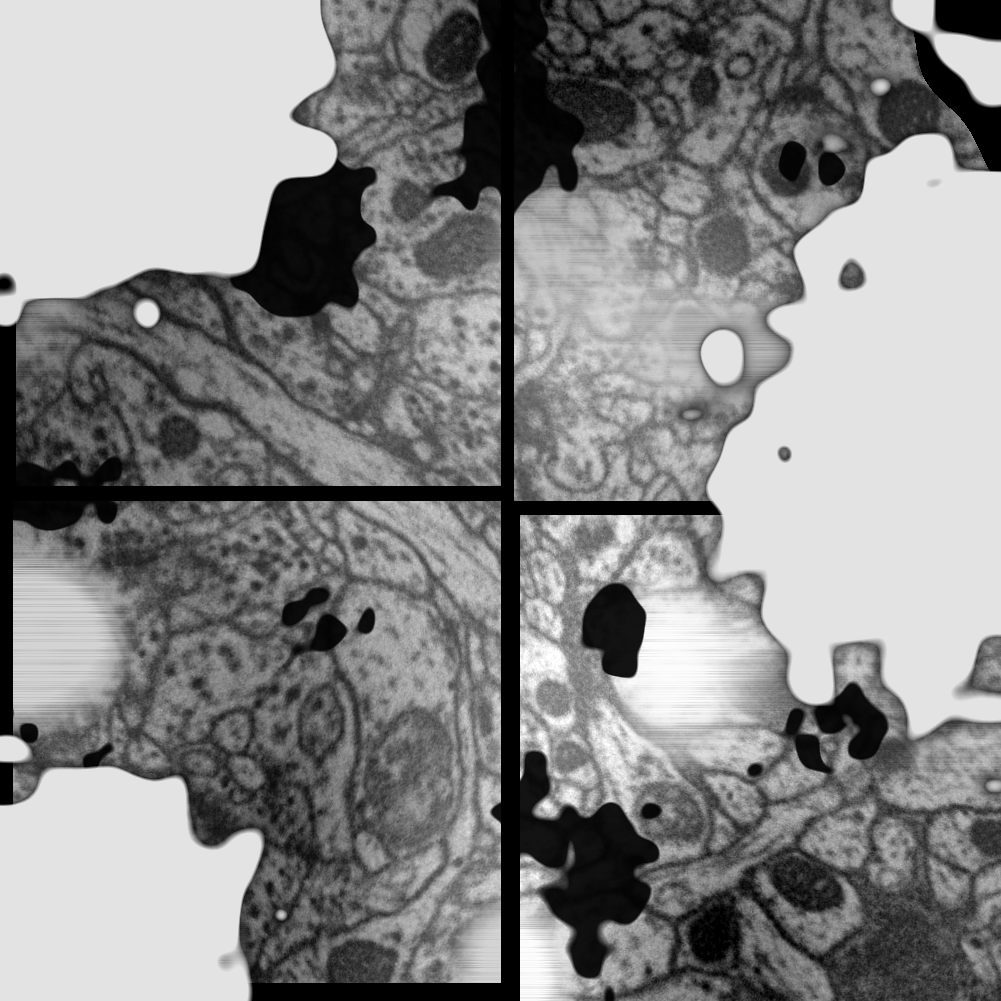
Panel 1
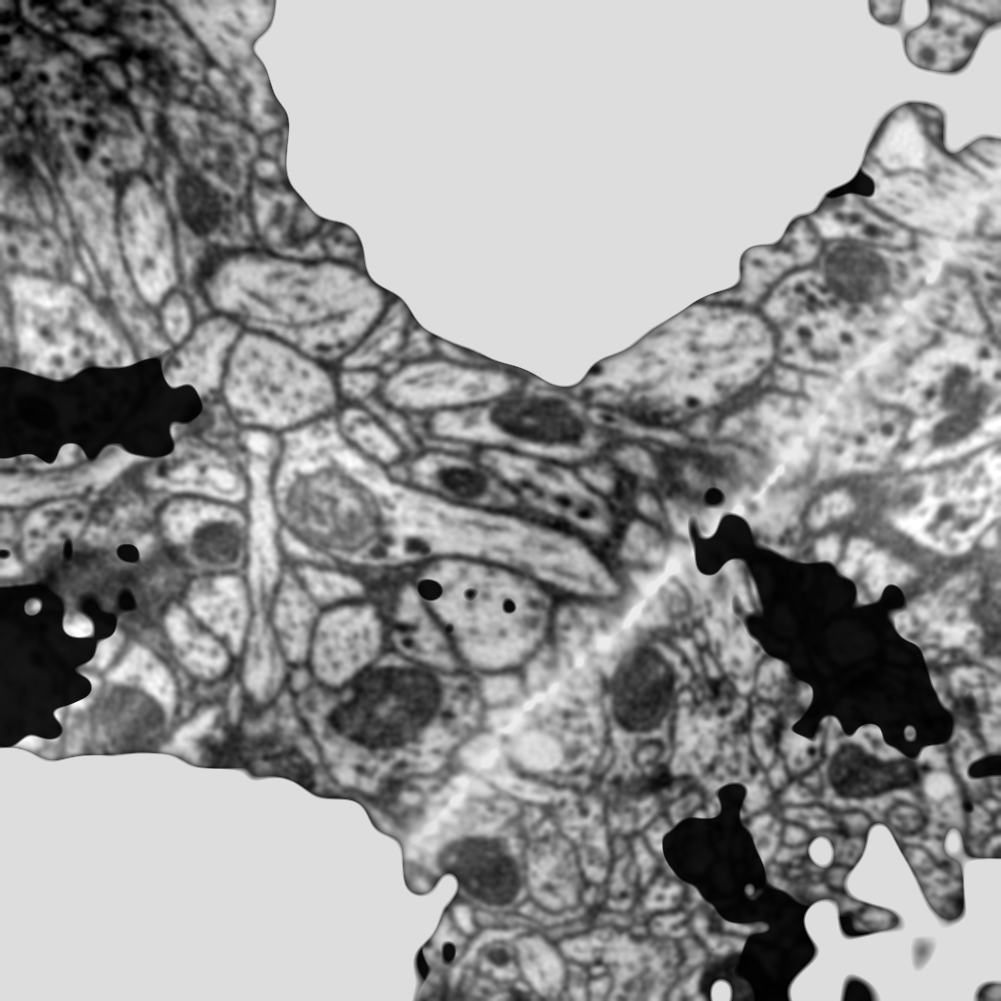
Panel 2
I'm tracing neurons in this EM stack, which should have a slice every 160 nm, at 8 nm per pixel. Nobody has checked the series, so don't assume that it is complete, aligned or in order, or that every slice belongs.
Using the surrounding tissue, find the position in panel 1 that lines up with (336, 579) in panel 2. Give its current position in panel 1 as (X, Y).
(719, 779)

